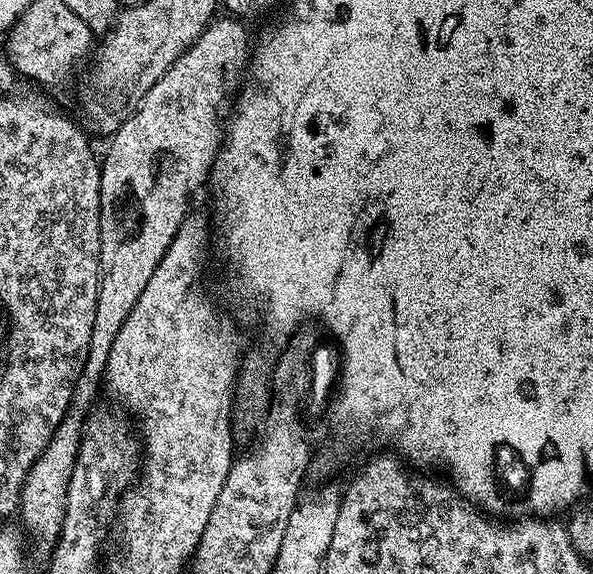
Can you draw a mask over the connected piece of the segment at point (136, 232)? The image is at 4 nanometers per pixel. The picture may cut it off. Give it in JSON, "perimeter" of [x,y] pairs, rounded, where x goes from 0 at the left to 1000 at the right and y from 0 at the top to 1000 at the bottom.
{"perimeter":[[[384,31],[386,35],[361,33],[339,56],[339,64],[312,89],[302,103],[288,113],[275,129],[275,136],[268,136],[268,143],[261,143],[261,150],[255,150],[255,157],[248,157],[248,171],[241,171],[241,178],[221,199],[221,206],[214,206],[214,213],[207,213],[207,220],[201,220],[201,226],[182,239],[180,251],[184,260],[177,265],[177,279],[169,280],[170,289],[170,490],[164,495],[164,523],[160,540],[160,563],[153,575],[153,596],[148,598],[147,617],[142,624],[140,645],[135,646],[133,659],[128,660],[126,676],[121,679],[121,700],[118,711],[105,728],[94,753],[89,758],[86,770],[74,780],[73,791],[66,794],[59,807],[54,808],[52,819],[42,834],[42,845],[37,850],[37,876],[49,882],[49,895],[42,897],[39,909],[47,927],[66,944],[86,951],[94,946],[99,929],[105,923],[106,895],[111,885],[111,857],[113,847],[118,843],[118,829],[123,824],[125,805],[130,801],[132,780],[137,775],[137,760],[142,753],[142,733],[147,725],[147,716],[157,707],[153,706],[164,679],[174,669],[174,657],[179,645],[180,624],[185,622],[187,599],[194,596],[194,584],[201,578],[201,570],[207,568],[207,561],[214,554],[214,547],[226,537],[228,526],[233,524],[234,512],[241,512],[241,505],[248,500],[248,490],[255,484],[255,477],[261,477],[261,463],[268,463],[268,456],[275,449],[275,443],[288,429],[288,422],[295,415],[295,408],[302,401],[302,394],[312,385],[315,371],[320,368],[319,334],[325,334],[337,324],[342,314],[351,315],[359,294],[359,279],[366,274],[366,263],[376,249],[376,202],[366,197],[366,188],[373,188],[379,181],[379,139],[393,139],[400,131],[405,134],[417,118],[417,99],[423,91],[423,70],[420,77],[420,56],[411,49],[408,37],[400,31]]]}

